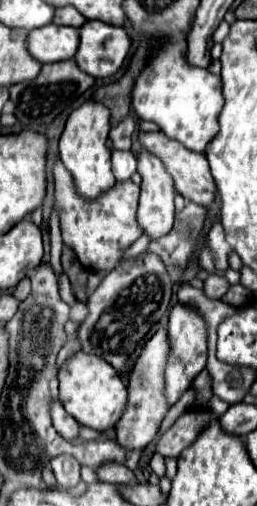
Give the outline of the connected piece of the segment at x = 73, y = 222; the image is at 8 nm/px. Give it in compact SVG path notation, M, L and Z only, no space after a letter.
M59 157L53 163L53 177L55 177L55 193L61 205L61 235L67 245L73 247L77 253L79 263L87 271L111 271L123 251L141 237L141 227L137 225L137 201L139 201L139 187L133 181L115 183L115 187L97 201L97 205L81 205L77 197L73 197L73 181L69 171L63 167Z

